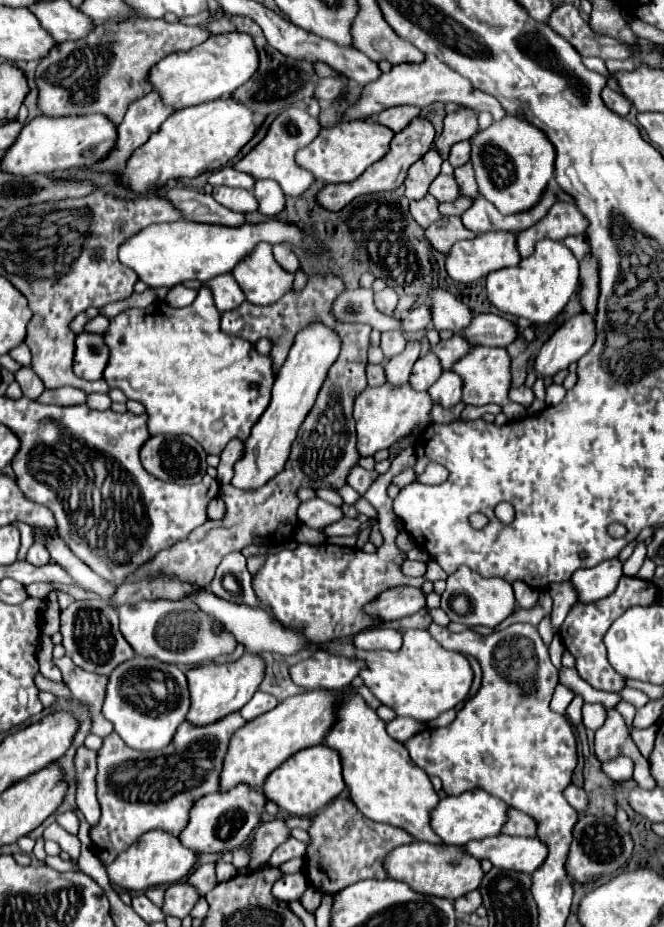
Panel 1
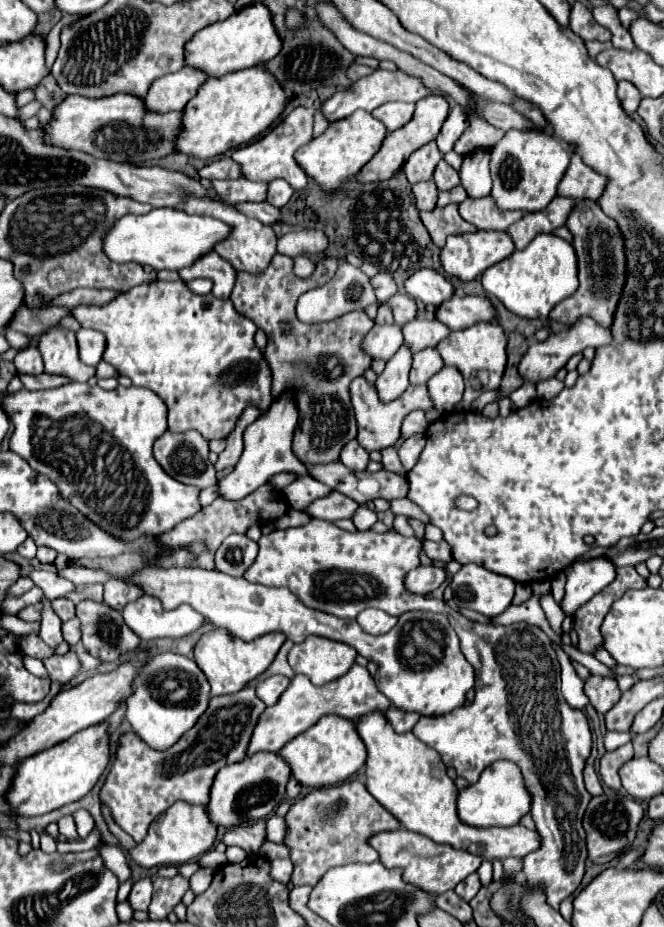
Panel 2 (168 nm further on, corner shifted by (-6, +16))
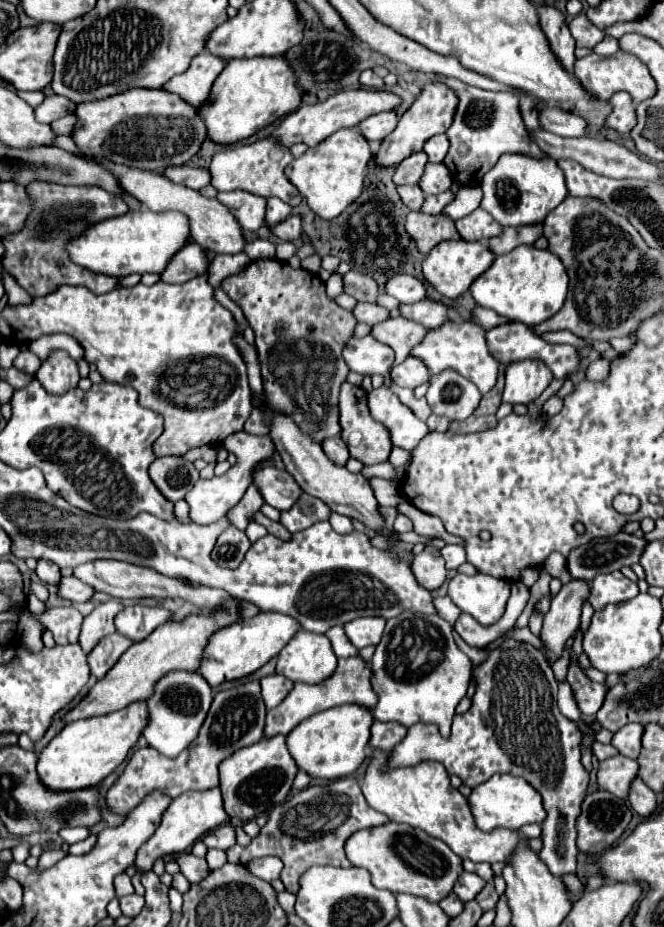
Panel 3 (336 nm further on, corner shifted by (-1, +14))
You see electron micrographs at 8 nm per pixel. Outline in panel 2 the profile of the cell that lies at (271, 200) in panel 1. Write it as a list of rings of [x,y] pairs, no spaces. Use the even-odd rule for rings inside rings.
[[[272,180],[272,182],[268,184],[268,198],[266,198],[266,200],[268,200],[272,206],[282,208],[282,206],[288,204],[288,200],[292,198],[292,194],[294,194],[294,188],[292,188],[286,180]]]

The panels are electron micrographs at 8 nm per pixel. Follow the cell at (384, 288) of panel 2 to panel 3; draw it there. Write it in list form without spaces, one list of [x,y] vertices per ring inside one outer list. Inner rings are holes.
[[[351,270],[343,276],[343,290],[359,302],[375,302],[379,288],[371,276]]]

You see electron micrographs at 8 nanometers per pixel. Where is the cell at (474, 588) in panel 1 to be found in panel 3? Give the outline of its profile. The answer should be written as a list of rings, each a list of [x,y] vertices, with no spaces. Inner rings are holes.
[[[457,574],[449,582],[451,600],[467,614],[471,614],[479,624],[495,624],[509,600],[509,582],[485,574]]]

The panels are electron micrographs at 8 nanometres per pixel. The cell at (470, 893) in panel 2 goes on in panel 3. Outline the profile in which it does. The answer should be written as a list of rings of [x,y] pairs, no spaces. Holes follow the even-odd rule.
[[[463,872],[463,874],[459,876],[459,880],[455,882],[453,892],[455,892],[463,902],[469,902],[469,900],[473,900],[473,898],[483,890],[483,886],[485,886],[485,880],[483,880],[483,878],[479,878],[477,874]]]

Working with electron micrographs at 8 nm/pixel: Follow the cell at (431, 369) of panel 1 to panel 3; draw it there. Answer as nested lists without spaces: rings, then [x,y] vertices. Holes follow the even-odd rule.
[[[409,356],[405,362],[393,366],[393,370],[391,370],[389,376],[391,376],[393,384],[403,386],[403,388],[417,388],[417,386],[425,384],[425,382],[431,378],[431,374],[429,374],[429,370],[423,366],[423,362],[415,360],[415,358],[411,358],[411,356]]]

